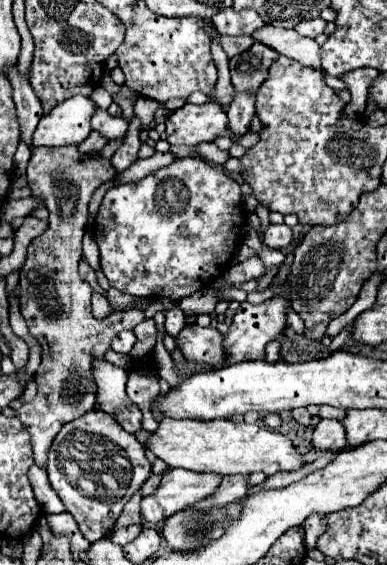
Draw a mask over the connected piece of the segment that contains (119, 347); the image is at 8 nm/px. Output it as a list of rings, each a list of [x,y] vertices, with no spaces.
[[[124,330],[120,332],[114,340],[112,340],[112,350],[114,352],[122,352],[122,354],[128,354],[132,350],[132,346],[136,344],[136,336],[132,330]]]

